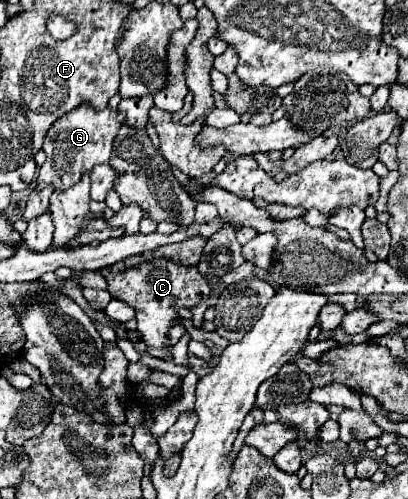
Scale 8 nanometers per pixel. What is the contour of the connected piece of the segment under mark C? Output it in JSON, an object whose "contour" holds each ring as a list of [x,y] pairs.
{"contour":[[[167,258],[149,260],[123,272],[111,272],[111,268],[103,268],[101,274],[107,280],[109,294],[135,308],[139,322],[137,330],[149,348],[169,348],[167,332],[173,326],[173,320],[179,316],[179,308],[191,308],[209,298],[209,284],[195,266],[181,266]]]}

